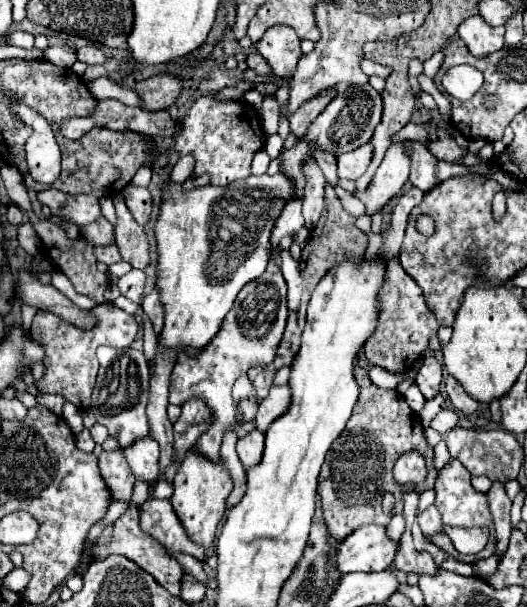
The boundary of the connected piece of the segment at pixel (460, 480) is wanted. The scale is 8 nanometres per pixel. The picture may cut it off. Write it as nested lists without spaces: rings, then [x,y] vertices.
[[[453,458],[439,470],[439,476],[437,476],[437,482],[435,482],[435,506],[439,508],[441,516],[443,516],[443,524],[447,526],[461,526],[461,528],[473,528],[473,526],[485,526],[489,530],[489,540],[487,540],[487,546],[475,554],[475,556],[465,556],[465,554],[459,554],[451,542],[451,538],[441,532],[441,534],[435,534],[431,536],[429,540],[443,548],[447,554],[451,554],[453,558],[461,560],[461,562],[477,562],[481,558],[489,558],[493,552],[495,552],[495,528],[493,528],[493,518],[491,518],[491,512],[489,512],[489,504],[487,504],[487,496],[483,492],[477,492],[473,486],[471,486],[471,474],[467,474],[467,470],[463,470],[463,464],[461,462],[455,462]]]

